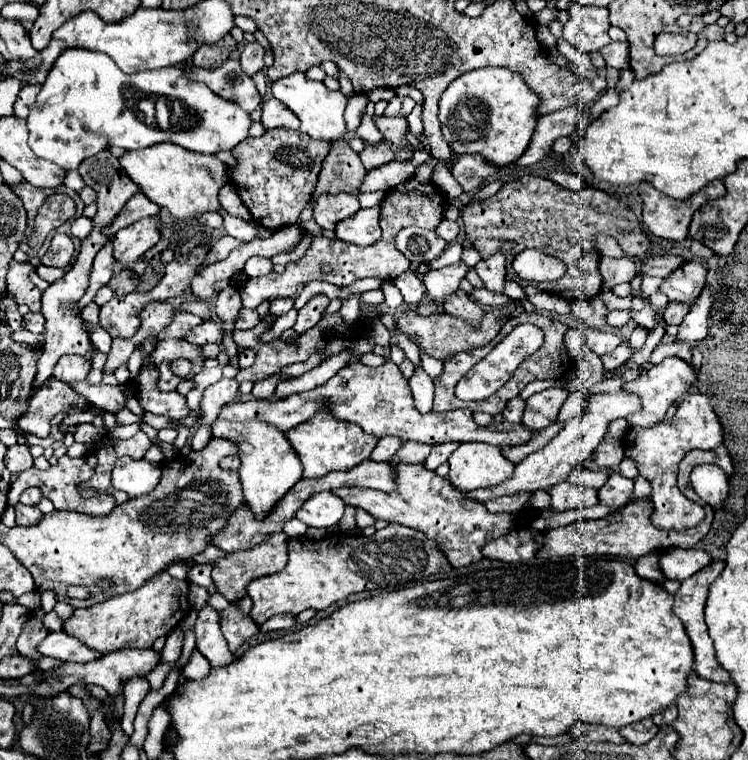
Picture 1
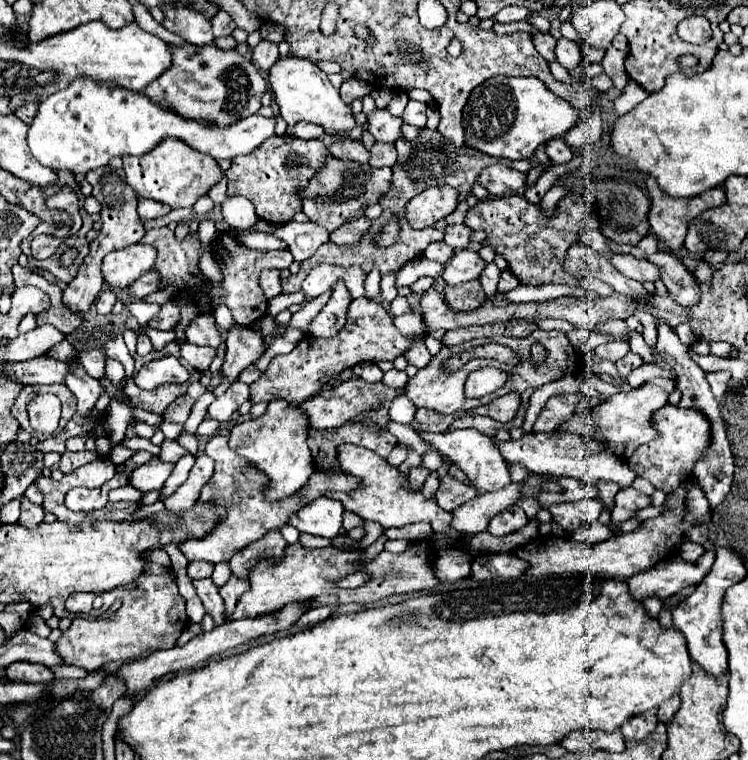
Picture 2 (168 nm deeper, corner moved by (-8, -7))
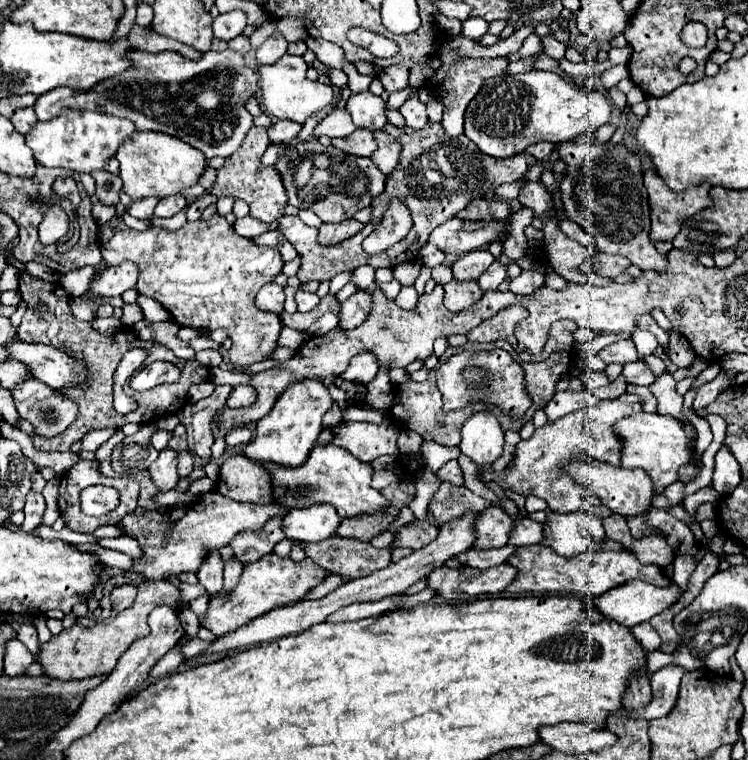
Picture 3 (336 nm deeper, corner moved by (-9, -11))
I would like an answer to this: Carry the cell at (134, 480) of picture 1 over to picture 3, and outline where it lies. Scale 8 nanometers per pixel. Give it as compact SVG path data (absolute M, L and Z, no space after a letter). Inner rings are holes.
M164 448L158 454L158 460L148 468L148 472L152 474L152 480L160 492L172 490L178 484L180 476L176 472L176 466L178 466L178 452L172 448Z

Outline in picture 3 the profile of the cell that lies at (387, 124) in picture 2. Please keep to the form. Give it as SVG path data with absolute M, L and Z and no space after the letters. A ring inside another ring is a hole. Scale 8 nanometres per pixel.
M358 92L358 94L350 94L344 108L350 112L352 120L356 122L356 126L366 128L370 132L374 130L382 130L386 120L386 102L380 96L374 96L372 92Z

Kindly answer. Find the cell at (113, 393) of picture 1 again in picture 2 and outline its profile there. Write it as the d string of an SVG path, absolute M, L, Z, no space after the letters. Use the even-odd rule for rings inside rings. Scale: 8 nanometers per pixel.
M69 362L69 366L75 366L75 370L71 370L71 374L67 374L67 388L77 396L77 414L85 416L93 410L95 402L99 400L99 396L103 394L103 386L99 384L99 380L91 378L81 364L77 362Z

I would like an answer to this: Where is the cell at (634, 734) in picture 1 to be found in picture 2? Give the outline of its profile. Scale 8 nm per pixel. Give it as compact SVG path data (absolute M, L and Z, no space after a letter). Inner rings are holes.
M647 710L647 714L639 714L639 718L631 718L631 722L625 722L621 726L621 732L627 740L641 742L643 738L647 738L655 732L657 724L659 724L659 720L657 720L655 710Z

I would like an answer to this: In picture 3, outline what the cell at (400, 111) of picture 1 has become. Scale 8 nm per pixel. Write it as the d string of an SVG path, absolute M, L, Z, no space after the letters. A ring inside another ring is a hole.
M412 94L412 98L406 100L398 110L400 110L400 114L404 116L406 124L412 126L412 128L416 128L416 130L420 130L420 128L426 124L426 120L428 120L428 116L426 116L426 106L418 100L416 94Z

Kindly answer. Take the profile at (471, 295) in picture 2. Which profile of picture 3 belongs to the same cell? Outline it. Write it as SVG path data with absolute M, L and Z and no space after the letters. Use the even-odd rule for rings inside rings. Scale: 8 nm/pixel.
M450 280L448 284L444 284L444 290L446 290L444 304L452 312L466 310L474 302L478 302L478 298L484 294L476 280Z

